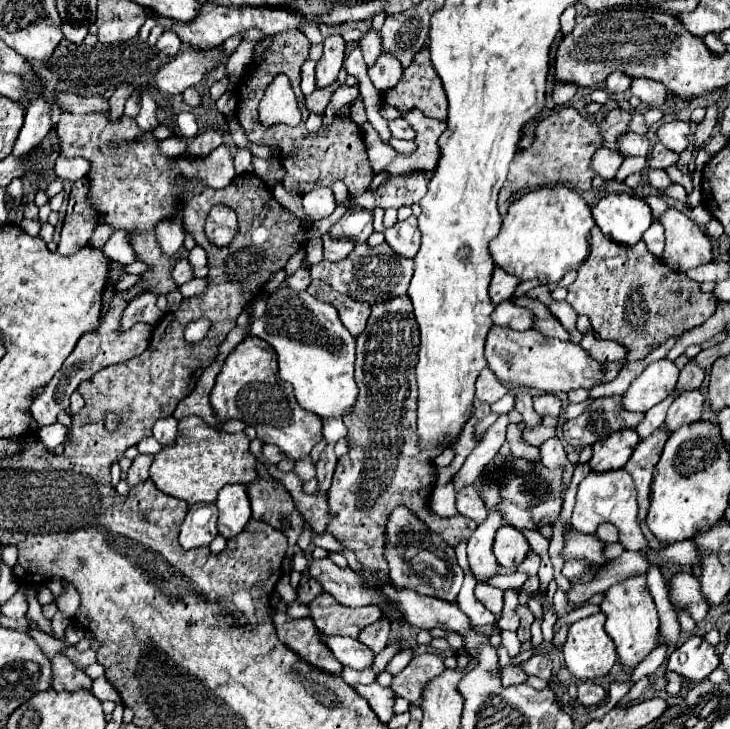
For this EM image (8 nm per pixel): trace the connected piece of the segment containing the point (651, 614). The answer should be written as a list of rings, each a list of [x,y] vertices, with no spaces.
[[[644,574],[634,576],[622,584],[606,590],[606,598],[602,602],[602,612],[606,614],[606,634],[614,640],[620,664],[626,672],[634,672],[634,668],[656,648],[656,638],[660,632],[660,620],[650,592],[644,588]]]

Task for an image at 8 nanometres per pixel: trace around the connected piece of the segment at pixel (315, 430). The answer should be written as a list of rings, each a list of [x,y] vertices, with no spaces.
[[[256,336],[244,338],[226,358],[216,386],[210,392],[210,404],[220,420],[238,418],[258,430],[258,440],[276,444],[288,458],[302,460],[310,454],[314,444],[322,440],[322,420],[300,408],[292,388],[278,380],[278,360],[272,346]]]

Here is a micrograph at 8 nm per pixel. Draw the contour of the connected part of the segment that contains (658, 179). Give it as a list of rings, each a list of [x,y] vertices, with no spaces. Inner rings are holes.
[[[654,168],[648,172],[648,180],[650,180],[650,184],[654,188],[666,188],[670,184],[668,174],[664,170],[654,170]]]

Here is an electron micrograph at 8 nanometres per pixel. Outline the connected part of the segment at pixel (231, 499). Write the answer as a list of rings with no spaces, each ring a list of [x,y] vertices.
[[[226,484],[218,492],[218,534],[232,538],[244,530],[250,520],[250,498],[246,484]]]

